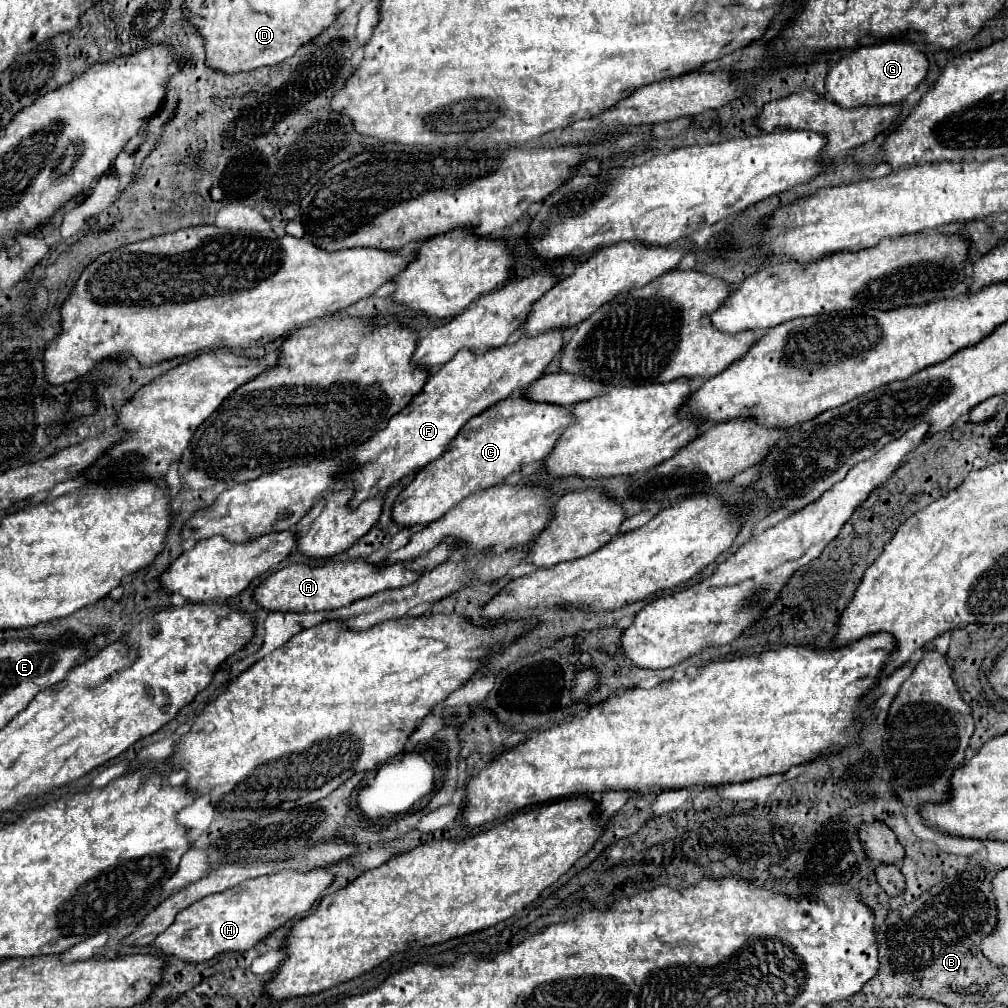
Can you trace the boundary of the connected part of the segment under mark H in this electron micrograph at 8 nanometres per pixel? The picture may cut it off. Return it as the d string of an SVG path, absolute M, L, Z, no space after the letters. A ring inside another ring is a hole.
M316 869L316 871L308 871L308 873L282 871L282 873L256 877L252 881L246 881L244 885L236 885L236 889L226 889L224 893L216 893L212 897L204 897L204 899L196 901L194 905L190 905L188 909L184 909L182 913L176 915L176 921L160 937L156 937L154 945L164 955L172 955L172 957L192 961L192 963L208 961L214 955L224 953L224 951L248 951L256 943L260 943L264 937L268 937L274 929L280 929L292 917L306 913L314 905L314 901L322 895L322 891L328 885L332 885L332 881L334 881L334 875L328 869Z

